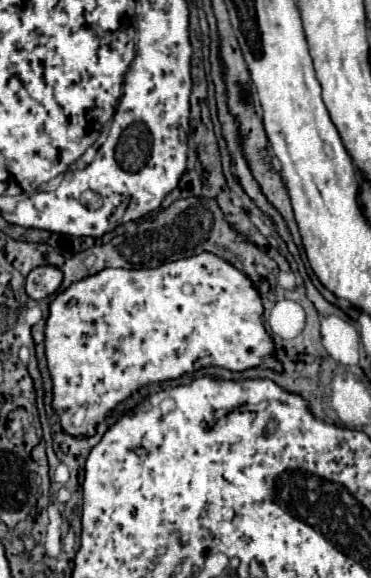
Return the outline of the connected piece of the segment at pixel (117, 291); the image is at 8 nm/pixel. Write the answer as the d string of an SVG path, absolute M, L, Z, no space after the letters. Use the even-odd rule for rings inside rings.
M212 252L164 262L158 268L104 268L86 280L70 284L50 302L44 328L44 354L52 376L52 408L60 418L62 432L70 436L94 436L96 426L142 386L168 382L200 368L216 366L230 372L244 372L254 366L266 366L282 372L262 314L260 292L252 280ZM78 410L84 410L82 424L72 422Z

